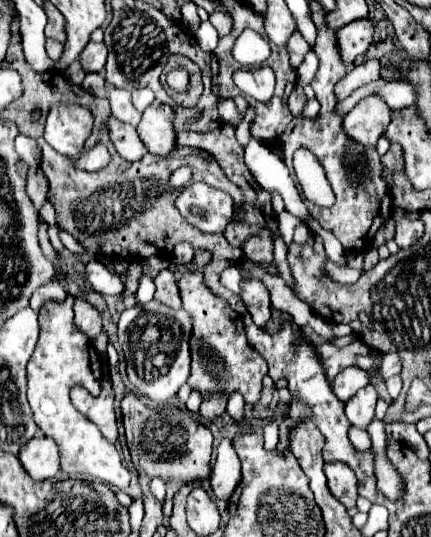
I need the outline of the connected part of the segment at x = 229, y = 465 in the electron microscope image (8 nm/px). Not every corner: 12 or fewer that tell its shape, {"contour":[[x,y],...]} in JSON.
{"contour":[[223,438],[211,474],[213,492],[229,500],[241,482],[241,462]]}

